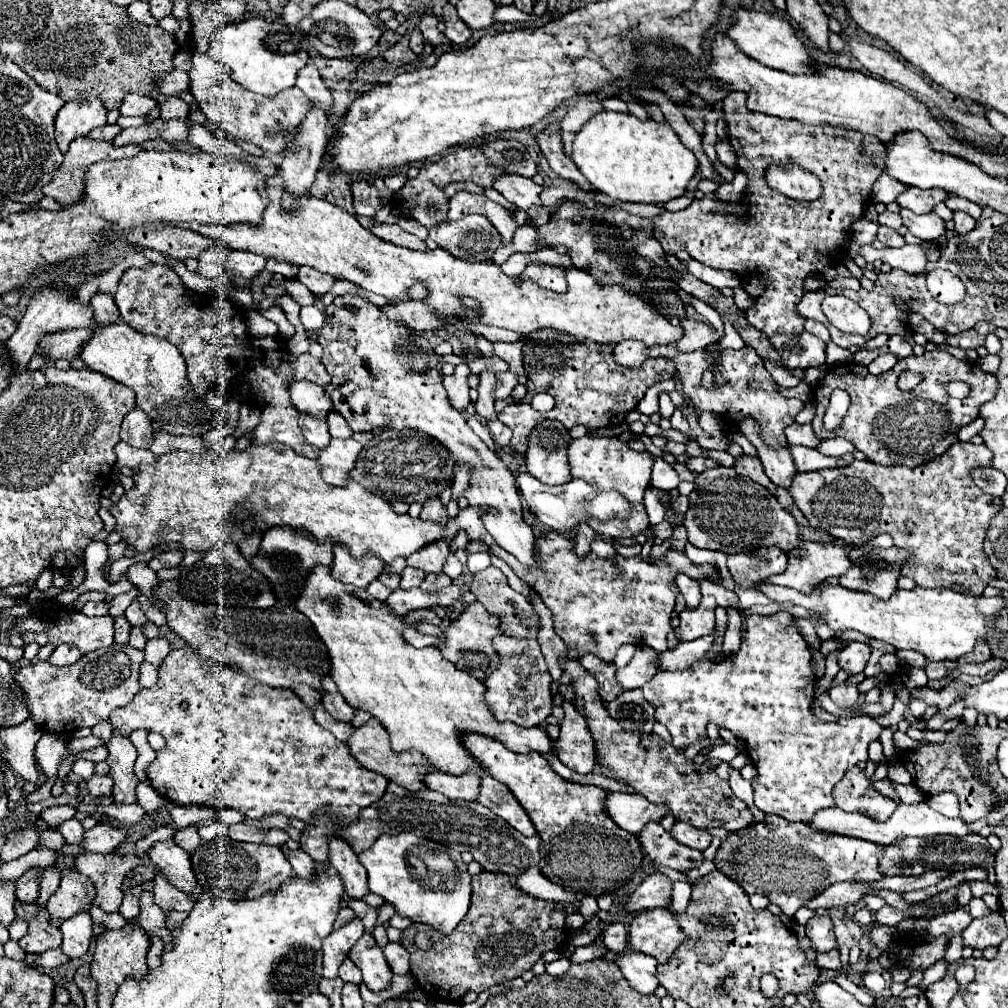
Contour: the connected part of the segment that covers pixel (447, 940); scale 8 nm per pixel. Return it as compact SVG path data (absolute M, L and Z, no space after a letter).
M483 871L481 875L473 877L471 887L473 887L471 907L469 907L465 919L457 925L457 929L453 933L443 935L437 929L429 929L429 925L425 925L425 923L415 925L415 931L427 931L433 937L433 941L435 941L433 949L423 951L423 949L413 947L413 927L403 931L401 943L411 953L411 973L415 975L421 989L437 999L459 1001L467 991L481 993L495 983L519 977L525 971L529 971L543 953L561 951L565 947L565 943L569 941L569 931L565 927L567 913L561 911L561 907L557 903L547 903L547 901L535 899L531 895L521 895L521 891L511 887L511 881L507 875Z

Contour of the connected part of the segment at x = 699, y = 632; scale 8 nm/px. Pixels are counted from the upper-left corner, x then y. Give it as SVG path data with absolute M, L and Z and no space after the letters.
M703 597L699 607L695 607L695 609L685 607L679 613L681 625L675 629L679 643L709 635L715 629L715 615L713 615L715 607L717 607L717 603L713 597Z

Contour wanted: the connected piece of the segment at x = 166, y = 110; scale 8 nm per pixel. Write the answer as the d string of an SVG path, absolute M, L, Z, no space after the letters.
M167 97L161 103L161 119L185 119L189 115L189 105L179 97Z

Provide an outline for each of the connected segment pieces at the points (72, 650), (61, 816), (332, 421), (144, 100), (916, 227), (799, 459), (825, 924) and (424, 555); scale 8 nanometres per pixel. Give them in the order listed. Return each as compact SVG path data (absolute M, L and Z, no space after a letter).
M59 645L53 655L49 657L49 663L61 667L61 665L69 665L69 663L77 663L81 659L81 651L73 645Z
M67 805L49 807L49 809L45 809L45 811L41 813L41 821L43 821L45 825L49 825L49 829L59 829L59 825L61 825L63 821L69 821L69 819L73 819L75 811L77 811L77 809L73 809L73 807L67 807Z
M331 411L327 415L327 423L329 423L329 433L331 437L339 437L339 439L347 439L353 435L351 427L347 425L347 421L337 413L337 411Z
M125 95L123 105L119 107L121 115L147 115L157 105L155 99L145 95Z
M901 209L901 219L903 225L909 229L909 233L913 233L915 237L923 239L923 241L935 241L945 233L945 221L939 219L939 215L925 213L925 215L917 215L909 209Z
M791 447L791 455L797 471L821 471L831 467L845 467L853 461L851 453L845 453L841 457L827 457L811 447Z
M815 915L813 919L807 921L805 929L807 929L807 937L813 941L813 947L817 951L831 951L837 947L837 941L833 935L833 923L829 921L827 915L823 917Z
M449 541L429 543L429 547L423 547L421 551L409 555L407 565L417 567L425 573L439 573L443 569L447 555L449 555Z

